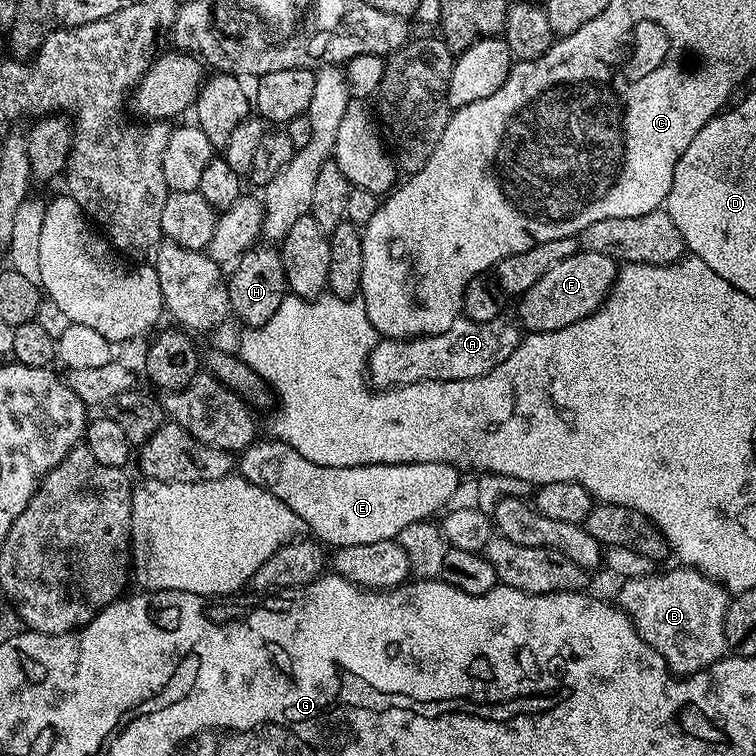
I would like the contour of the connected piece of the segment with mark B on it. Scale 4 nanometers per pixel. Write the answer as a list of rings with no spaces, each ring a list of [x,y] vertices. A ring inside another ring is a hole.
[[[675,567],[669,572],[656,570],[648,576],[625,579],[620,584],[618,607],[632,621],[636,633],[663,654],[673,673],[683,678],[724,659],[729,651],[724,619],[730,593],[697,568]]]

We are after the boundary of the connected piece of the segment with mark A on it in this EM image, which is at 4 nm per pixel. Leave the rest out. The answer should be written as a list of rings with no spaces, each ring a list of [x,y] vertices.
[[[501,314],[490,322],[474,322],[467,318],[455,320],[442,334],[433,336],[415,336],[412,340],[390,340],[387,338],[377,339],[374,350],[368,355],[366,376],[371,387],[376,390],[401,388],[407,384],[417,384],[427,380],[471,380],[494,370],[498,362],[506,362],[510,354],[522,339],[522,329],[515,319],[507,320],[507,315]]]

